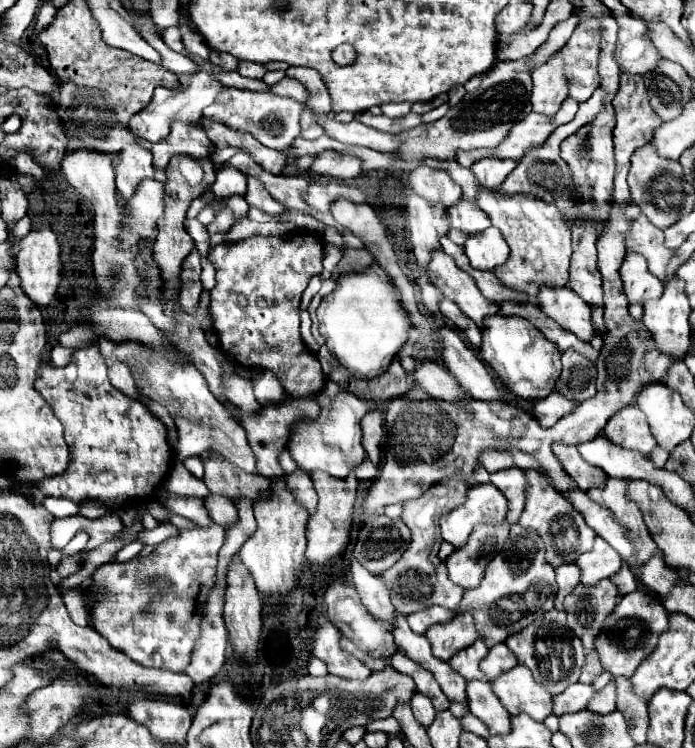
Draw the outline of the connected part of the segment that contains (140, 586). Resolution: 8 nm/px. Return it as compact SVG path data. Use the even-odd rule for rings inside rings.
M193 527L183 529L179 535L165 539L155 545L155 549L141 559L131 559L127 563L105 563L93 573L91 589L98 589L88 612L88 624L103 635L114 649L123 653L135 663L153 669L185 671L191 659L191 651L201 633L201 621L205 615L209 593L217 585L217 553L223 545L223 527Z

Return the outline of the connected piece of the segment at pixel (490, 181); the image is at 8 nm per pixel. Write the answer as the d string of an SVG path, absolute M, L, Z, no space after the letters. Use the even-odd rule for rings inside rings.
M479 159L471 165L473 175L487 187L499 187L503 179L513 171L513 161L501 159Z

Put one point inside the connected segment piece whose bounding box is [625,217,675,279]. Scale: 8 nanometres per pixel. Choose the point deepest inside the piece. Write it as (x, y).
(646, 238)

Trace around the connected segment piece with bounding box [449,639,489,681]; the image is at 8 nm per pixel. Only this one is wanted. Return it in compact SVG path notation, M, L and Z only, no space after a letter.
M483 639L475 641L473 645L465 647L463 651L457 651L451 659L449 665L459 671L459 675L463 675L465 679L479 679L479 681L487 681L487 675L483 675L483 671L479 669L479 663L485 659L485 655L489 653L487 645Z

